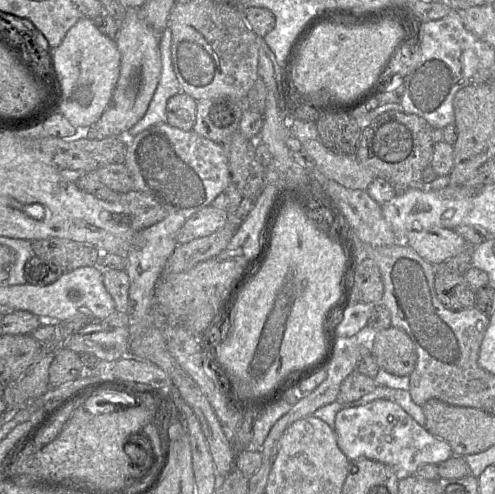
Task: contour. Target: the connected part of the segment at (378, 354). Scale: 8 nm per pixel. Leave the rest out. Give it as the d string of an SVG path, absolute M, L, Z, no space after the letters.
M396 327L378 330L374 333L371 355L379 368L395 376L410 376L417 353L410 337Z

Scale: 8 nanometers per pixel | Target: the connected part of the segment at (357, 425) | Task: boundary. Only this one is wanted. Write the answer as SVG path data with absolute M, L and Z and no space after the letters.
M378 399L361 406L342 408L335 416L334 432L339 449L349 461L358 458L378 461L390 466L401 476L414 475L419 466L439 464L454 455L448 443L434 437L398 404L385 399Z

